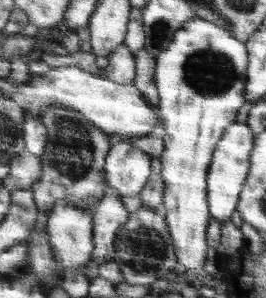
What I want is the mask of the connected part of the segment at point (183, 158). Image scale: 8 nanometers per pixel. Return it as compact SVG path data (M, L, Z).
M196 17L178 30L167 50L156 59L155 85L159 96L160 134L164 148L159 156L161 177L165 182L163 206L168 230L175 239L176 254L181 267L187 270L203 268L206 264L206 226L210 212L207 201L207 174L214 160L214 152L223 134L236 120L237 112L245 103L247 66L250 64L247 44L215 23Z

